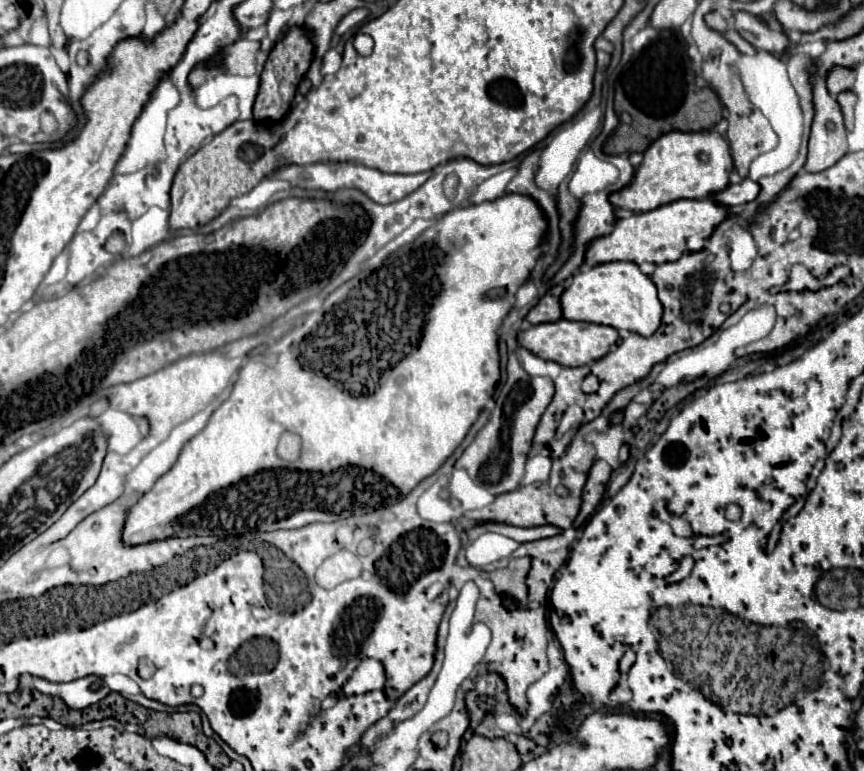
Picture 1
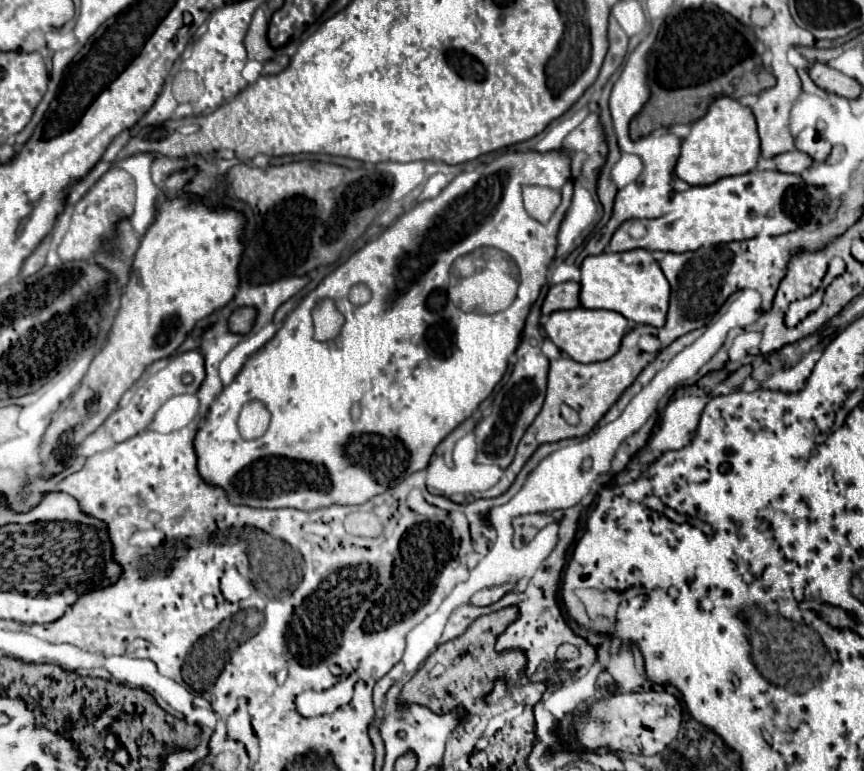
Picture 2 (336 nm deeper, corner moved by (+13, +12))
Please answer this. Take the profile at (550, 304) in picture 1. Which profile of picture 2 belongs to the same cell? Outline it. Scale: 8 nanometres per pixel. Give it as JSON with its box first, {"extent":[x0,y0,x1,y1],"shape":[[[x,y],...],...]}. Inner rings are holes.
{"extent":[542,281,580,315],"shape":[[[568,281],[568,283],[560,283],[560,285],[552,285],[546,299],[544,299],[544,305],[542,305],[542,315],[550,315],[554,311],[560,311],[560,309],[576,309],[580,307],[580,283],[574,283],[574,281]]]}

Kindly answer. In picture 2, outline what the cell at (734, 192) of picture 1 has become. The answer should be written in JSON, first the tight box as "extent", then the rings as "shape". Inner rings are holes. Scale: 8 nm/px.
{"extent":[774,151,812,173],"shape":[[[788,151],[778,157],[774,157],[776,169],[782,173],[804,173],[806,169],[812,167],[812,157],[802,153],[802,151]]]}

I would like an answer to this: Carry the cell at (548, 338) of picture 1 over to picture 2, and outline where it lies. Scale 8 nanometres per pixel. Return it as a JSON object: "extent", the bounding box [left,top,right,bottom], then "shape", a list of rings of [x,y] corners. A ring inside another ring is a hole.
{"extent":[544,307,628,363],"shape":[[[576,307],[570,311],[556,311],[550,315],[548,323],[544,325],[544,331],[552,343],[568,353],[574,361],[580,363],[596,363],[596,361],[606,361],[610,359],[622,345],[622,337],[626,335],[628,319],[616,311],[594,311],[594,309],[584,309]]]}

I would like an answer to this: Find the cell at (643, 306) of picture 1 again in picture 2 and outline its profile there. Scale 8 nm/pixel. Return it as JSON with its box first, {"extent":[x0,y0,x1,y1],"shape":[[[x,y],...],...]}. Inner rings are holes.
{"extent":[580,249,670,327],"shape":[[[632,249],[624,253],[600,253],[586,257],[582,263],[582,281],[580,281],[580,303],[586,309],[610,309],[622,313],[628,321],[644,323],[652,327],[664,327],[668,301],[670,301],[670,283],[664,277],[660,265],[646,249]]]}

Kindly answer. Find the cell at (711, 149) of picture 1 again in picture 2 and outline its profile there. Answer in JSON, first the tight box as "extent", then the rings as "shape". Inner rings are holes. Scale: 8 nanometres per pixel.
{"extent":[669,97,760,185],"shape":[[[718,97],[710,105],[708,113],[692,125],[692,133],[690,130],[691,124],[680,124],[669,128],[669,132],[684,138],[682,153],[676,165],[678,179],[690,185],[712,185],[722,177],[750,173],[756,169],[760,157],[760,139],[754,123],[754,113],[750,111],[750,107],[730,97]]]}

